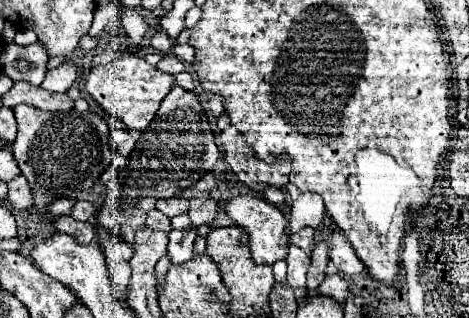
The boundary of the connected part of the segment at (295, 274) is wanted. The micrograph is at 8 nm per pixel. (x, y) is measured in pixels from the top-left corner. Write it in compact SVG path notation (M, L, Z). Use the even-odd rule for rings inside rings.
M290 246L290 252L288 252L288 284L292 286L294 294L296 294L296 300L304 300L306 296L306 272L308 272L308 266L310 266L310 254L306 254L304 250L300 250L298 246Z

